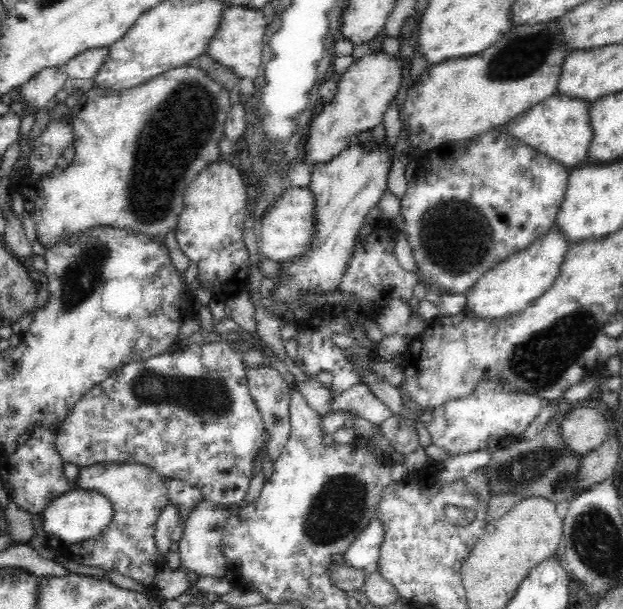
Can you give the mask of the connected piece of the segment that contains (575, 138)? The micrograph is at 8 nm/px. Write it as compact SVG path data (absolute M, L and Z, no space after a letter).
M555 92L537 105L531 106L525 113L513 118L504 127L516 141L523 142L536 152L547 154L548 157L570 168L589 158L589 148L593 137L590 107L590 102L564 97Z

